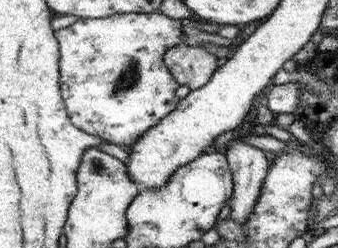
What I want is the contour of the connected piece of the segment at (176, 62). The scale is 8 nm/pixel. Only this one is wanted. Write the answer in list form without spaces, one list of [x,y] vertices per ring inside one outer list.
[[[180,44],[172,47],[165,54],[166,66],[179,84],[196,90],[204,86],[219,69],[215,54],[204,48]]]

